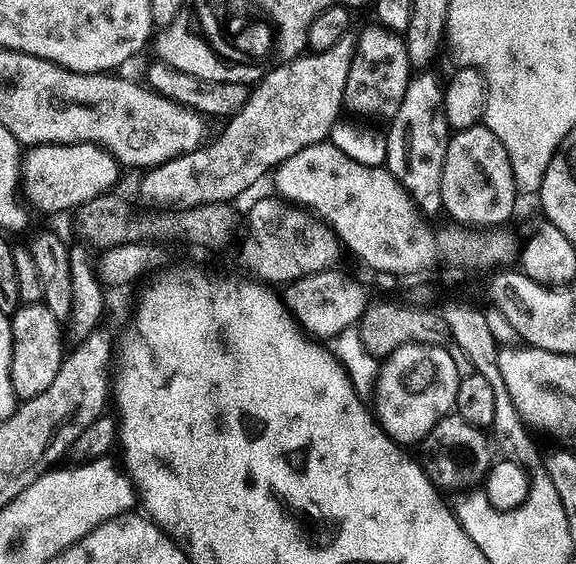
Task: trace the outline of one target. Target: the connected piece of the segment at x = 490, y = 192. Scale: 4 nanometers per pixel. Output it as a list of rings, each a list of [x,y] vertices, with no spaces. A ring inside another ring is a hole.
[[[484,124],[457,131],[451,137],[448,152],[444,156],[440,192],[441,209],[447,210],[455,223],[470,228],[498,228],[509,220],[514,210],[514,198],[519,197],[512,166],[505,146]]]

